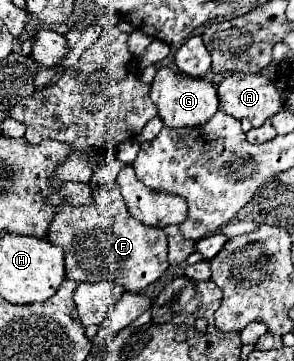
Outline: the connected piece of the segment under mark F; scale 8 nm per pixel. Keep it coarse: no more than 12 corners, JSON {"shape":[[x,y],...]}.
{"shape":[[115,180],[59,210],[65,276],[139,292],[169,268],[167,234],[127,212]]}

